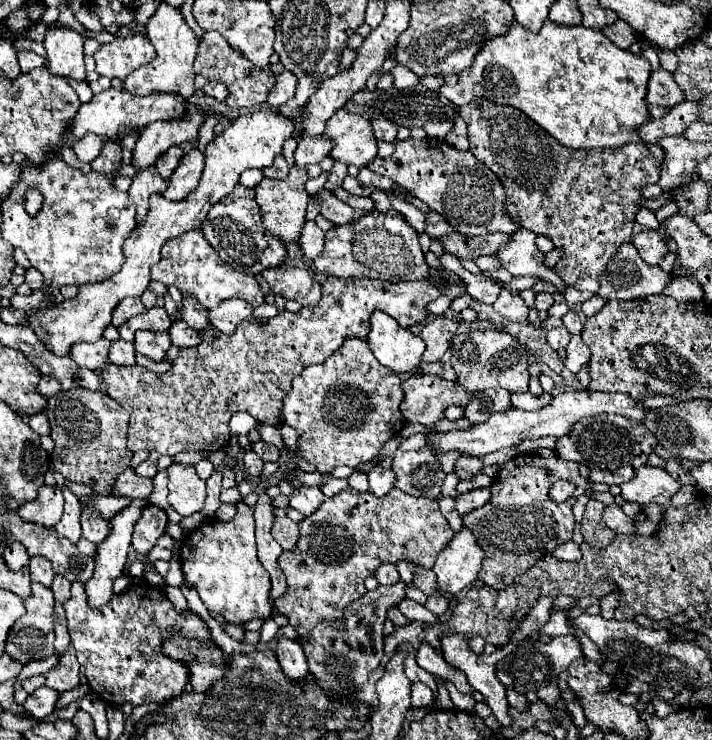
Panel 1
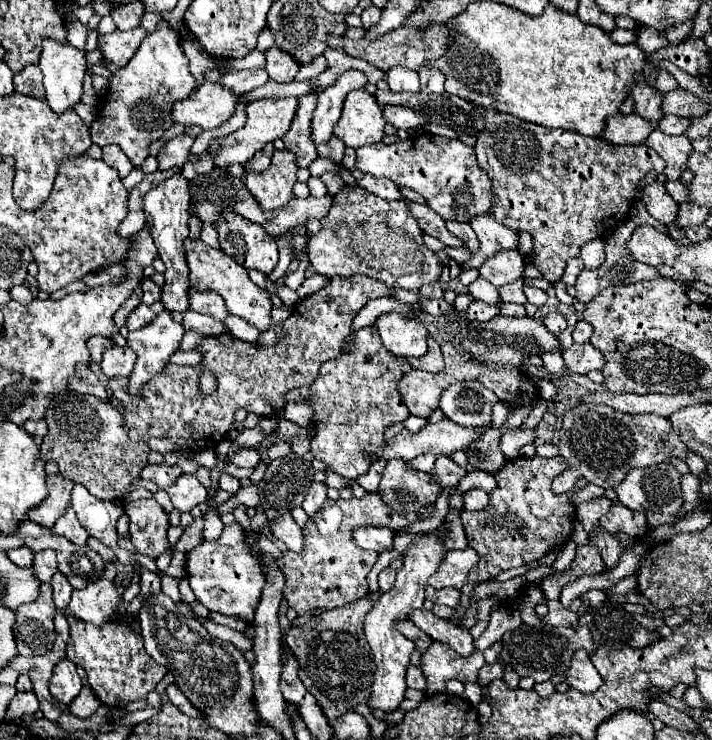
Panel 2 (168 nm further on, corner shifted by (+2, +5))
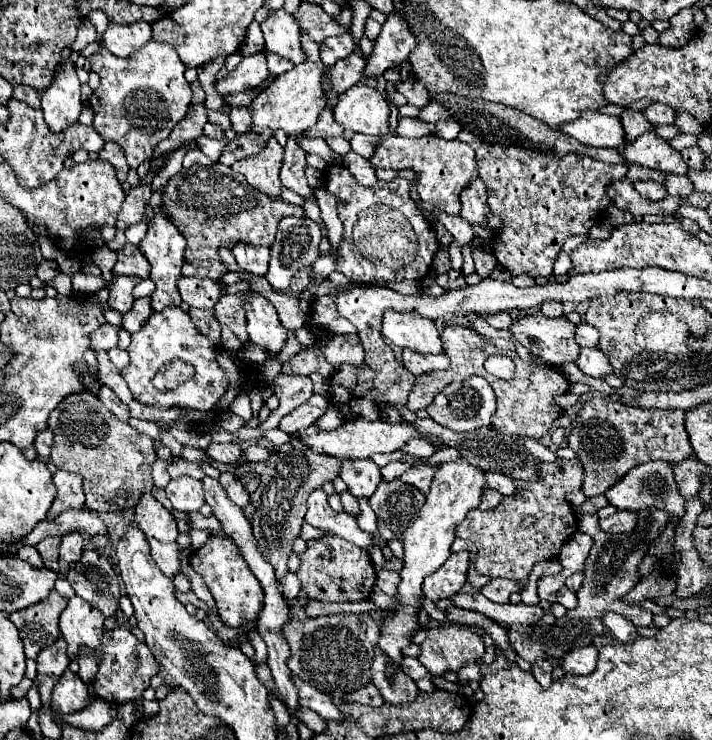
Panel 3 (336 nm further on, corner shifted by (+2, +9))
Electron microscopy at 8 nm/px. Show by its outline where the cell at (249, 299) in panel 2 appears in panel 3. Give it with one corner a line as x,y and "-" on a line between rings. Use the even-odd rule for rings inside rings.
251,291
249,301
245,301
245,315
249,339
267,347
271,355
279,353
287,341
287,329
281,325
275,307
265,297

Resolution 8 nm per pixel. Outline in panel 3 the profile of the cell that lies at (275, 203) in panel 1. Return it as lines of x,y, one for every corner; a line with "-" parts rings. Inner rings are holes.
271,137
261,153
257,153
255,157
235,161
231,167
237,173
245,175
249,185
259,189
267,197
281,197
283,189
279,179
281,161
283,161
283,147
277,143
275,137

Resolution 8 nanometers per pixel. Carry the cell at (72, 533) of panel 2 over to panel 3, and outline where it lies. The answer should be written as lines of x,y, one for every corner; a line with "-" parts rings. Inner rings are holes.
65,533
61,537
61,545
59,545
59,565
61,565
61,577
65,577
67,567
75,561
79,561
83,553
83,537
81,533

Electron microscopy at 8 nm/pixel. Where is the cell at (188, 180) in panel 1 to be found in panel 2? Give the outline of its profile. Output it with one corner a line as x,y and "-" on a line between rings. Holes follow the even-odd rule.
181,173
173,175
171,179
163,181
155,189
151,189
145,199
143,199
143,213
145,221
151,225
149,233
151,239
155,241
159,249
159,257
165,263
165,285
161,289
161,303
167,311
181,311
185,313
189,309
189,299
187,299
187,289
189,289
189,269
187,269
187,259
185,259
185,247
183,241
189,235
187,221
189,221
189,189
187,181
181,177

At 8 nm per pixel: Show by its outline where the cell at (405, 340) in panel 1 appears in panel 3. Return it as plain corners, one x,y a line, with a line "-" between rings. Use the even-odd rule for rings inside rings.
387,311
383,315
383,337
393,345
413,349
417,353
441,353
443,345
435,323
417,313

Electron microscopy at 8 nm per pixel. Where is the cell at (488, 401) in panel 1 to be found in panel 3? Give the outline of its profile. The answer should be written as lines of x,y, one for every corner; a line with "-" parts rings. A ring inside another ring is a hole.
469,377
465,381
455,381
453,385
447,385
427,407
427,413
433,421
439,425
463,433
463,431
475,431
483,425
491,425
491,417
495,413
495,393
491,385
483,377

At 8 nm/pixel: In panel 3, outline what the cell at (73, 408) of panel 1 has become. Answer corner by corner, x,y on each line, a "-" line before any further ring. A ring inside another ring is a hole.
89,389
65,397
49,415
49,427
55,435
49,461
55,463
57,469
83,475
85,505
89,509
119,513
137,505
139,497
153,489
151,465
157,459
153,451
155,441
113,417

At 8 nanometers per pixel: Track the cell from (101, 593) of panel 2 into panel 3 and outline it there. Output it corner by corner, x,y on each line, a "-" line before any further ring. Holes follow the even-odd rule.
75,595
69,599
59,619
59,629
67,641
69,659
77,657
77,651
81,645
87,645
91,649
99,647
99,641
103,635
103,621
105,621
105,615
93,605
81,601
81,597

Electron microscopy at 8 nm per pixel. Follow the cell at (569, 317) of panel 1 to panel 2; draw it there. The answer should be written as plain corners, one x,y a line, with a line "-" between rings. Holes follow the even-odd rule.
579,321
575,325
575,331
573,331
573,341
583,345
583,343
587,343
591,339
591,333
593,333
593,327
587,321

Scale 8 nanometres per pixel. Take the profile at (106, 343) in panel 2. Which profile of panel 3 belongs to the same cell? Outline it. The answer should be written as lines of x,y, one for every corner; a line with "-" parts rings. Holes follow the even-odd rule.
109,323
101,325
99,329
95,329
91,333
91,349
97,353
97,351
107,351
107,349
115,347
117,345
117,331
119,329
109,325

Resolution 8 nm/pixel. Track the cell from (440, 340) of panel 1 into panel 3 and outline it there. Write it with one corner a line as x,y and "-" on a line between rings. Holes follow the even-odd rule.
403,349
403,365
413,375
423,375
423,373
447,369
449,367
449,357
445,357
445,353
423,355
423,353
415,353
411,349

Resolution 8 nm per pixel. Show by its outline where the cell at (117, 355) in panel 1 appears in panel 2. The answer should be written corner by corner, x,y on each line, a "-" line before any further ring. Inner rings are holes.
111,347
103,353
101,371
109,377
127,377
133,371
135,365
135,353
129,347

